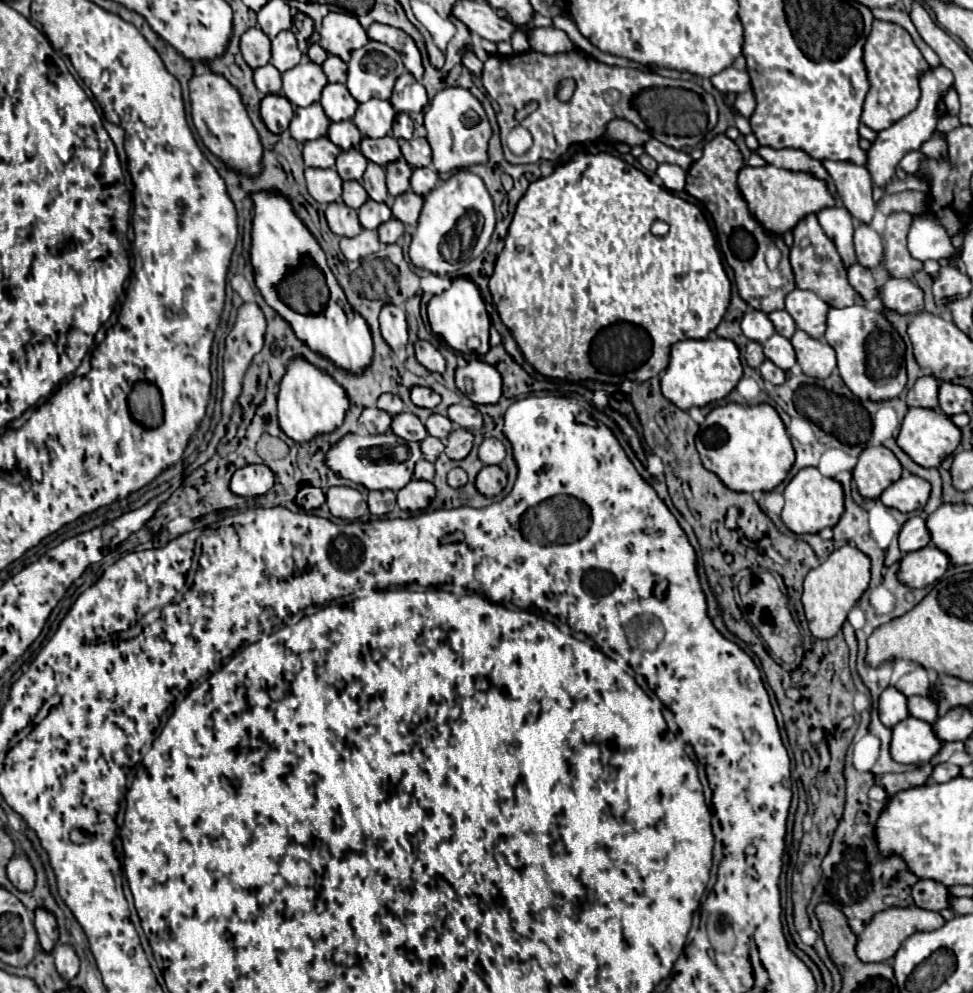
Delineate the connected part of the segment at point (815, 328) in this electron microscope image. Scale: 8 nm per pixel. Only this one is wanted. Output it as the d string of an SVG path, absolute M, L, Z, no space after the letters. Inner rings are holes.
M792 290L786 296L786 312L796 322L796 328L812 338L824 336L828 304L810 290Z

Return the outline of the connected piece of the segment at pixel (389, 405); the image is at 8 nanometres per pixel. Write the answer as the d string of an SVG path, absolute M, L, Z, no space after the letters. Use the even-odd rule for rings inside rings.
M384 394L384 396L380 396L380 400L376 402L376 406L378 406L380 410L388 412L390 416L394 416L394 414L400 414L400 412L404 410L404 404L402 404L402 400L400 400L398 396L394 396L394 394Z

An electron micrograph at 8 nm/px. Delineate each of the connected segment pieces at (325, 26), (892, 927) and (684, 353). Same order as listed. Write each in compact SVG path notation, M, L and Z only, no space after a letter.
M328 12L320 30L320 46L344 62L350 60L352 50L362 48L368 42L366 30L360 22L346 12Z
M908 906L908 908L888 908L884 912L878 912L876 916L872 916L870 922L864 924L864 930L856 936L856 956L862 962L886 962L890 960L896 950L900 948L900 944L916 934L916 932L930 932L936 930L944 924L944 918L938 912L930 912L930 910L922 910L916 906Z
M680 340L672 346L670 364L660 376L662 394L676 404L680 410L690 410L692 406L706 406L710 402L728 396L738 380L742 378L740 352L732 340Z

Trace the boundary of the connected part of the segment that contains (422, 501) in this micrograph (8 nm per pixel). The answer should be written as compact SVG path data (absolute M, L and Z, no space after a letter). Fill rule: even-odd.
M410 480L402 490L398 490L398 506L408 512L422 512L432 502L436 490L428 480Z

